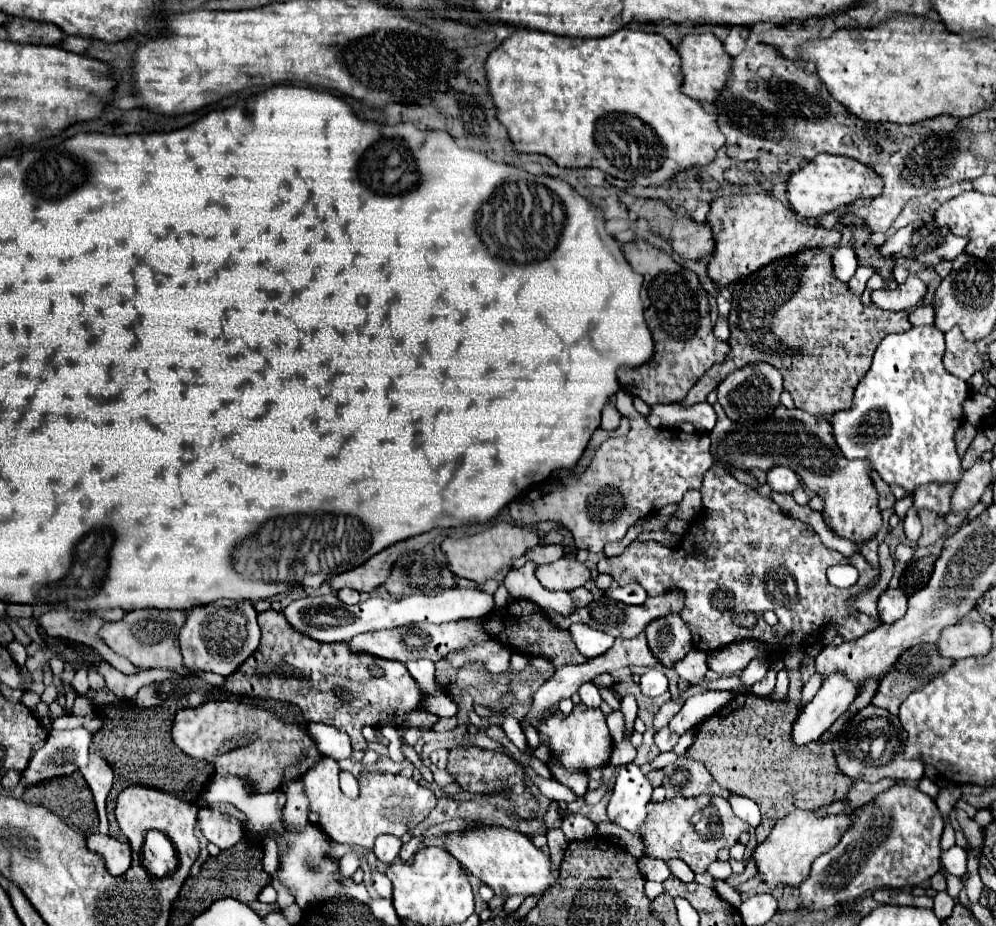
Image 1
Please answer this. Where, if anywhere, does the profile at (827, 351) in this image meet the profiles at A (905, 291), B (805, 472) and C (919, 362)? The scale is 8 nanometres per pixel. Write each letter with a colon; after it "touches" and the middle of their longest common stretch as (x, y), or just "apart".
A: touches (887, 309)
B: touches (811, 414)
C: touches (868, 370)

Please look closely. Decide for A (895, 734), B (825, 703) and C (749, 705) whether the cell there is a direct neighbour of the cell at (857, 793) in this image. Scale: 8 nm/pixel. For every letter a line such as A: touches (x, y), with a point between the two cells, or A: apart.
A: touches (877, 781)
B: apart
C: touches (848, 789)

